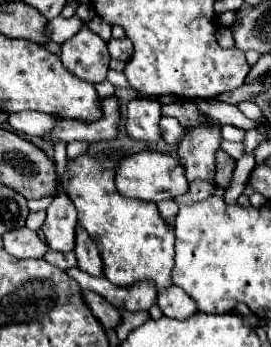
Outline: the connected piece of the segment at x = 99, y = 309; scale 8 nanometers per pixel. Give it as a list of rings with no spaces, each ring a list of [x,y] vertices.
[[[82,292],[82,296],[84,296],[86,304],[90,306],[92,314],[102,322],[102,326],[104,326],[104,328],[116,330],[116,326],[122,322],[120,312],[118,312],[106,298],[102,298],[100,294],[94,294],[94,292]]]

